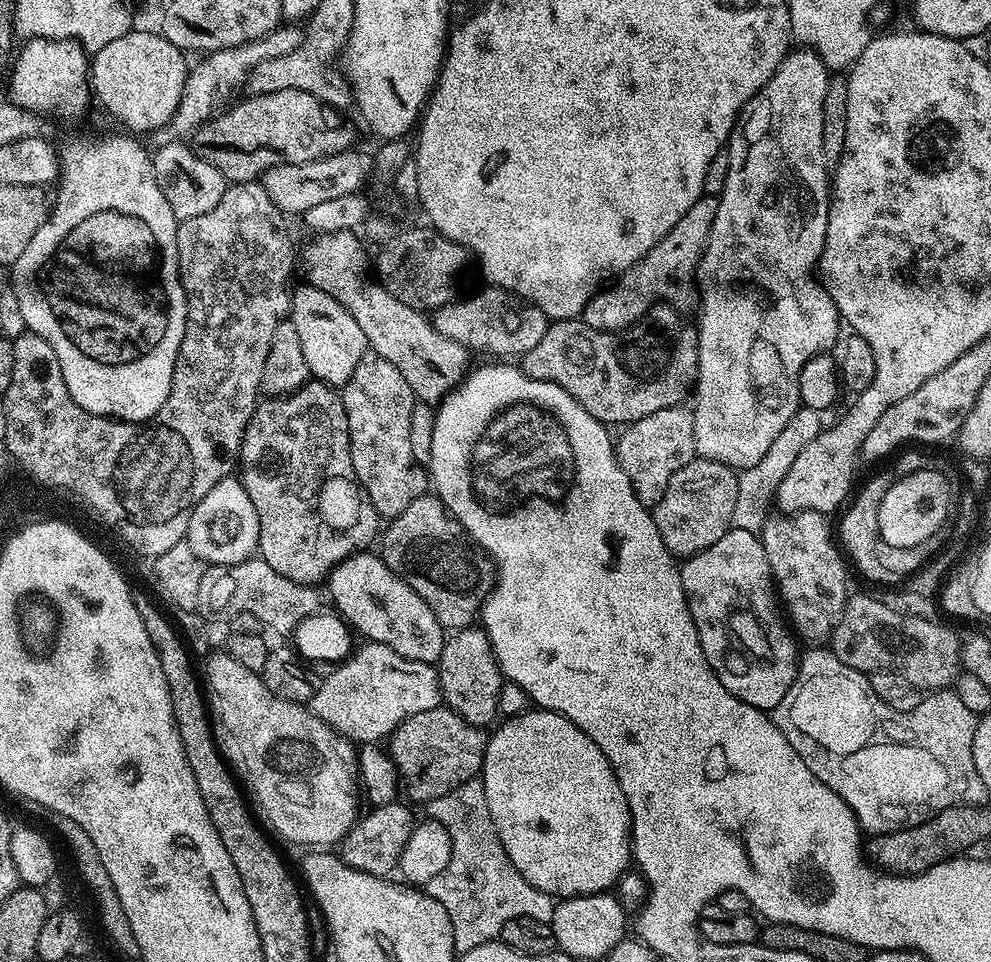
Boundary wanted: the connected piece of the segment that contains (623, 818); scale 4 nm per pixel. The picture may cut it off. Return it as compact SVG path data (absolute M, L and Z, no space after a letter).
M529 710L520 716L509 716L503 721L504 725L488 737L488 745L484 751L484 766L482 781L484 785L484 804L487 814L496 828L496 834L504 847L505 854L514 870L538 891L553 898L570 896L585 896L595 892L607 892L617 883L624 872L629 871L632 855L632 815L626 802L626 794L622 794L622 786L618 786L618 778L602 750L574 722L570 722L560 712Z

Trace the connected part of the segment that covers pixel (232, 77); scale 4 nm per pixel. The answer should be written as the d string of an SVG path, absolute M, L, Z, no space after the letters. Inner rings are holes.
M281 26L275 28L270 34L266 34L262 38L254 38L242 46L223 48L217 52L201 55L197 59L200 61L197 64L193 63L188 69L182 98L178 102L178 108L172 116L172 120L164 128L159 128L156 132L151 133L150 140L153 140L153 145L174 144L195 132L201 124L212 119L214 113L221 107L220 100L229 99L228 101L231 101L237 95L235 92L247 85L250 70L254 70L254 66L258 66L258 62L266 62L266 58L278 58L281 54L290 54L290 50L294 50L300 45L301 35L299 27Z

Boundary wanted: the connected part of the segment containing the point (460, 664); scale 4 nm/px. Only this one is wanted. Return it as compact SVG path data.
M483 627L461 628L445 639L438 661L438 675L443 703L455 710L463 720L477 726L488 726L492 719L497 719L498 694L506 681L496 664L492 643Z

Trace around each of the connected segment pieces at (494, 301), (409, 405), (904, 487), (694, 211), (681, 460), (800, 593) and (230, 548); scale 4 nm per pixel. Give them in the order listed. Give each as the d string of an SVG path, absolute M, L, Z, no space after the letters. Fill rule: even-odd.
M484 286L481 292L476 292L465 300L457 298L446 306L437 308L434 323L438 334L467 346L473 353L485 352L488 355L485 357L488 358L523 358L527 352L534 350L534 346L538 346L550 321L529 300L501 288Z
M369 350L364 353L362 362L354 366L352 377L342 385L342 399L348 419L348 441L354 474L359 478L360 485L366 490L370 502L381 517L391 518L402 514L402 510L406 510L410 502L414 502L426 492L425 477L423 480L422 477L416 476L418 463L410 450L410 420L411 412L418 403L416 397L413 396L410 386L406 386L406 378L398 374L398 369L390 366L386 358Z
M935 467L918 470L901 481L894 483L887 491L885 498L878 506L878 530L881 540L892 540L893 546L916 544L916 540L924 540L940 520L944 520L944 508L948 508L949 495L953 485Z
M700 196L698 202L682 214L678 226L674 226L674 230L670 230L654 250L593 295L582 313L584 323L603 332L618 332L642 319L654 304L670 304L677 310L695 309L698 304L698 288L694 283L696 267L704 256L710 226L714 226L714 214L719 205L715 196Z
M677 406L646 414L646 418L638 418L638 422L627 425L621 432L624 433L620 437L617 435L614 440L616 461L622 470L626 470L626 478L630 478L638 502L651 510L658 502L662 502L662 494L666 494L670 478L674 478L682 466L697 459L694 418L687 407Z
M794 512L775 515L767 517L759 537L770 562L779 599L786 609L787 619L795 635L801 641L809 640L809 645L823 645L831 641L832 629L840 619L850 595L849 569L846 567L845 557L834 539L833 525L832 528L828 525L829 517L825 513Z
M235 475L218 482L218 486L214 486L214 490L210 490L210 494L206 494L198 506L194 506L188 523L186 543L194 550L197 558L208 566L237 564L253 559L260 543L260 523L254 502L250 502L246 490Z

